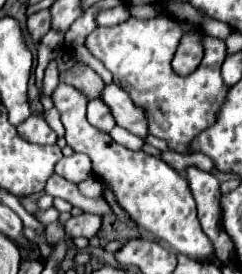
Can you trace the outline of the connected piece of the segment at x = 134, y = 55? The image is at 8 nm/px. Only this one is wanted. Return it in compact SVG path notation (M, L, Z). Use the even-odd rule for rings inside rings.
M170 17L154 19L128 19L122 25L98 27L86 39L90 53L100 59L108 71L114 75L114 83L128 91L132 101L146 109L150 121L150 133L164 139L172 151L190 153L190 141L216 119L216 113L226 97L226 87L220 77L220 67L226 57L226 45L222 39L204 35L204 59L198 69L186 77L180 77L172 71L172 57L180 39L198 27L182 27ZM156 43L156 45L150 45Z

